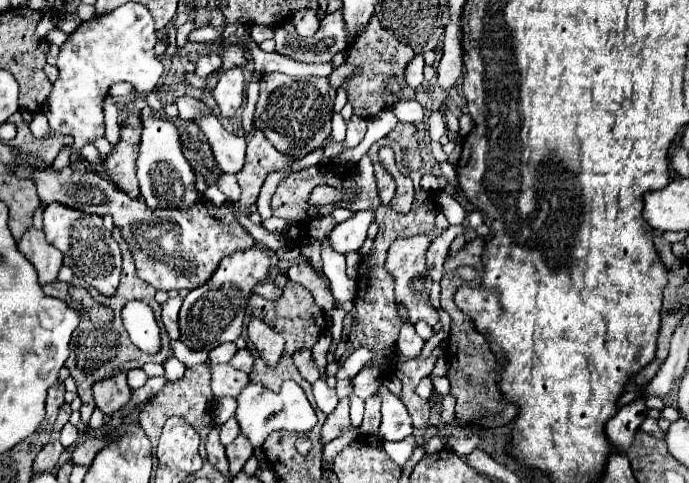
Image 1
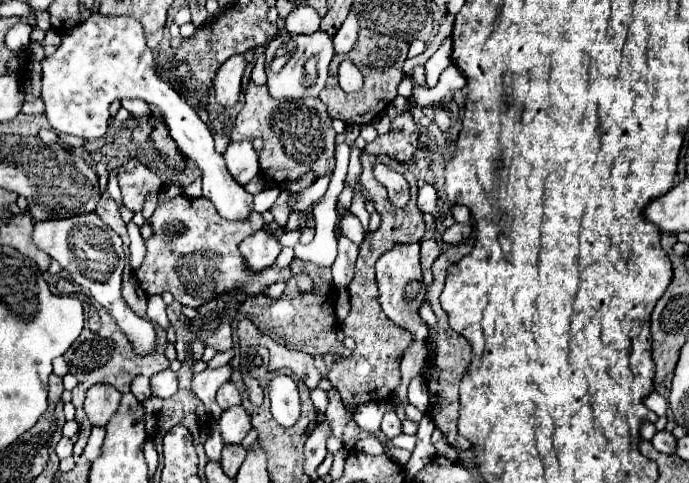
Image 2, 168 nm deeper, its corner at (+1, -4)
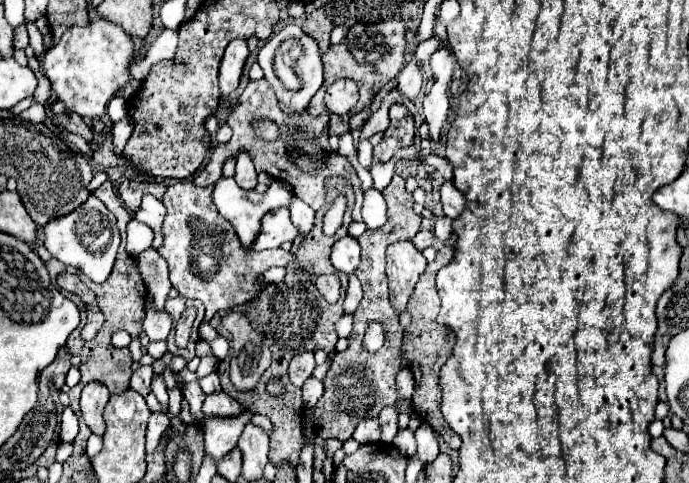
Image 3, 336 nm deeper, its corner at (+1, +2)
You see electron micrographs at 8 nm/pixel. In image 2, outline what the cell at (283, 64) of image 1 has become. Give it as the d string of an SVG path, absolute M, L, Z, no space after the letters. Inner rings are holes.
M352 8L348 18L344 20L344 24L340 26L340 30L334 36L334 50L336 50L336 54L350 52L354 48L356 40L358 40L358 32L360 32L358 12L356 12L356 8Z

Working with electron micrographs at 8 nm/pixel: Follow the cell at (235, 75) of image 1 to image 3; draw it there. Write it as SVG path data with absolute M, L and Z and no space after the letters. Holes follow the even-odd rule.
M234 40L228 44L222 64L220 64L220 90L224 96L228 96L230 92L236 90L238 80L242 76L244 64L248 58L248 48L246 48L246 40Z

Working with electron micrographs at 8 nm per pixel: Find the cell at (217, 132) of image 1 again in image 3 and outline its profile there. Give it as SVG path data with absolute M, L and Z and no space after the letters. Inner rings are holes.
M240 152L238 158L236 158L236 184L242 188L242 190L254 190L258 180L256 180L256 170L254 170L254 164L250 160L250 154L246 152Z

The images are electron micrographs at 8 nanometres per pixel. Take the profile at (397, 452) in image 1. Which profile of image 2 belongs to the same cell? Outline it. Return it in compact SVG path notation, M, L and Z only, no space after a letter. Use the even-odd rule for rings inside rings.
M366 438L366 440L360 440L356 444L356 450L368 452L368 454L384 454L384 444L378 442L376 438Z

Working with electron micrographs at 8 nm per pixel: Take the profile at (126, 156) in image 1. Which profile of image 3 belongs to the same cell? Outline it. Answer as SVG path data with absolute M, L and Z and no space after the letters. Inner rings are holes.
M124 180L118 188L118 196L126 204L126 208L130 208L132 212L136 212L140 208L140 202L142 202L144 194L152 194L158 200L162 200L164 192L166 192L166 186L144 184L144 182L138 182L138 180Z

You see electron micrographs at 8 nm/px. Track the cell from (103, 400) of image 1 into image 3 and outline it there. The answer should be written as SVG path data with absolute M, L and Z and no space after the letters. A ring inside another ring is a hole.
M90 382L82 390L82 398L80 398L82 418L88 424L88 428L98 436L102 436L106 430L104 420L102 420L102 412L104 412L108 398L110 398L110 392L100 382Z

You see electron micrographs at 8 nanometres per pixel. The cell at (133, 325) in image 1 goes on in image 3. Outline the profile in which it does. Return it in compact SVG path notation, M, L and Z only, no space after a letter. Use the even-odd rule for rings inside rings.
M90 196L82 206L78 206L78 210L62 218L50 220L44 226L44 232L46 232L44 246L48 248L52 258L78 268L98 284L110 276L118 246L120 246L120 232L116 228L114 214L96 196Z

